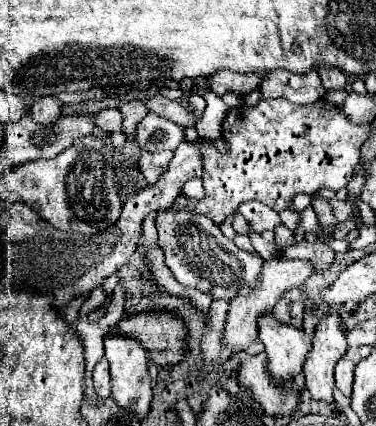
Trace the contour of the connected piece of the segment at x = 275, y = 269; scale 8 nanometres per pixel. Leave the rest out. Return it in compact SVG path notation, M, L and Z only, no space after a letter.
M284 257L268 259L266 267L262 267L262 279L258 279L258 287L254 287L250 291L240 291L238 299L234 299L234 303L230 303L228 315L226 315L226 325L222 331L222 349L246 351L250 345L254 345L258 341L258 319L262 315L270 313L286 291L302 285L312 273L314 273L314 267L308 261L300 261L300 259L288 261Z

